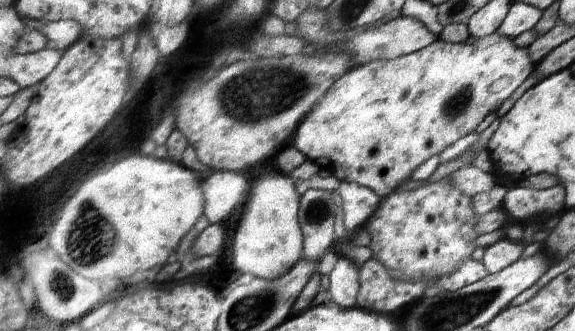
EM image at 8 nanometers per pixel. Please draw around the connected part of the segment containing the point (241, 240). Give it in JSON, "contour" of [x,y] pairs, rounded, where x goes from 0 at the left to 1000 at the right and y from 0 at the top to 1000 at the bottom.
{"contour":[[[463,508],[466,526],[435,541],[435,586],[428,616],[421,622],[421,647],[414,665],[410,713],[407,713],[407,804],[410,828],[435,828],[442,840],[477,846],[513,804],[522,779],[527,779],[527,692],[518,671],[518,637],[522,622],[522,586],[513,562],[513,547],[504,529],[487,523],[477,508]]]}

